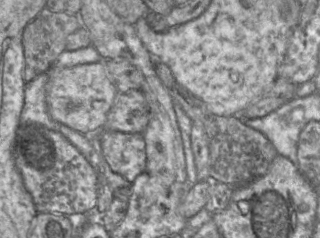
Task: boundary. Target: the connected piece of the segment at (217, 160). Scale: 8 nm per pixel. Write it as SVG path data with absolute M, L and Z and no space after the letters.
M154 59L156 72L171 94L175 104L179 105L193 123L200 123L208 137L210 168L212 180L231 187L247 185L265 175L278 155L268 138L261 132L246 125L239 116L218 116L209 112L205 104L185 88L178 85L170 68Z

